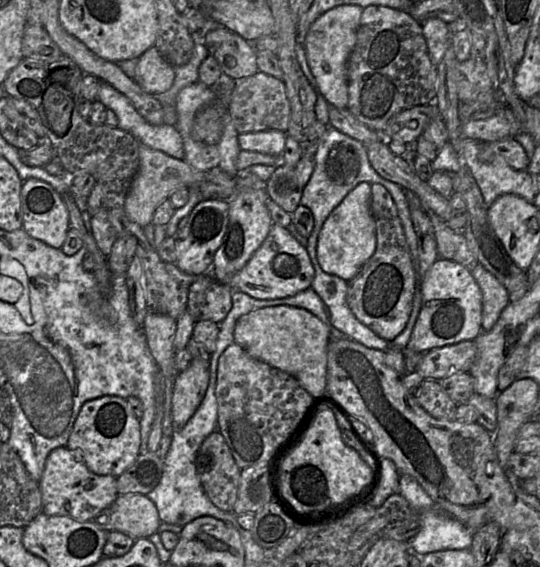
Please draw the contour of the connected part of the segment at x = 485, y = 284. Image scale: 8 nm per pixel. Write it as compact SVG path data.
M480 263L471 271L482 293L482 331L489 331L509 304L509 293Z

